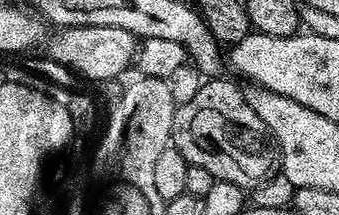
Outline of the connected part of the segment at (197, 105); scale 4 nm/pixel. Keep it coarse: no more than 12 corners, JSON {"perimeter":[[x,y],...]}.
{"perimeter":[[234,79],[176,107],[188,164],[250,190],[280,171],[265,122]]}

